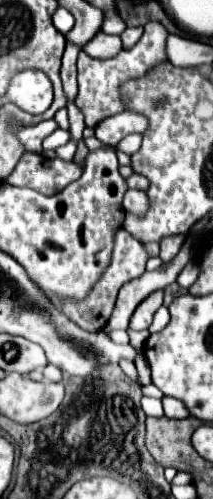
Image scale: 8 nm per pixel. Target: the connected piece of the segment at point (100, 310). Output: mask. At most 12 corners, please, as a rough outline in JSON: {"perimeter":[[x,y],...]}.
{"perimeter":[[115,233],[109,269],[83,301],[61,299],[81,329],[99,331],[123,283],[145,273],[145,245]]}

